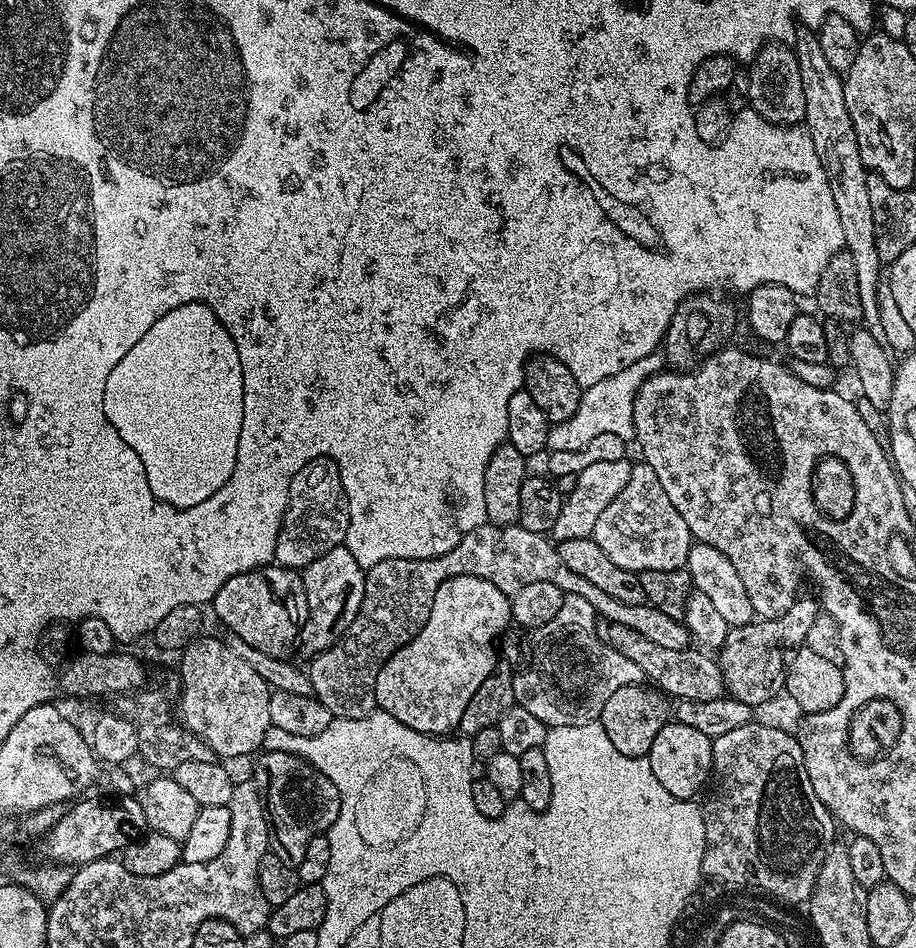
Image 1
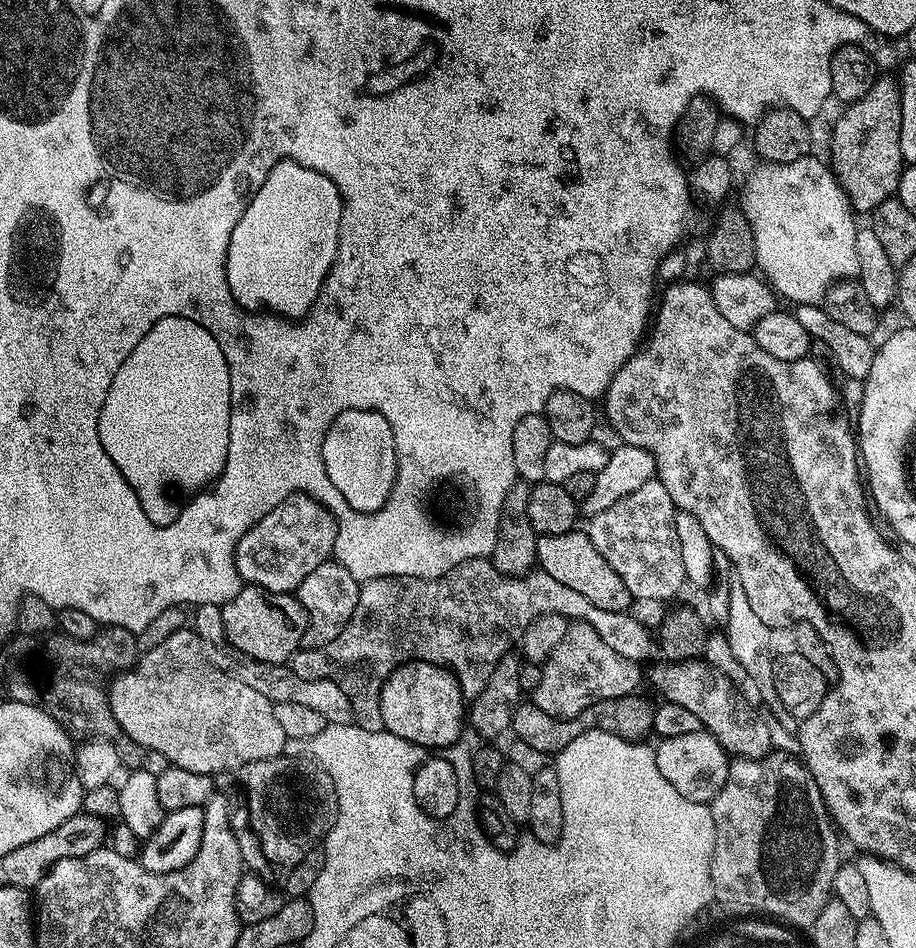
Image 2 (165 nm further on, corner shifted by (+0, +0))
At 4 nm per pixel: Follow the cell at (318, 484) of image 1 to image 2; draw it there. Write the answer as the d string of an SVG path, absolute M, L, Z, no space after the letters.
M287 496L236 543L236 573L245 585L292 594L300 587L302 578L333 559L335 546L336 521L331 511L312 496Z

